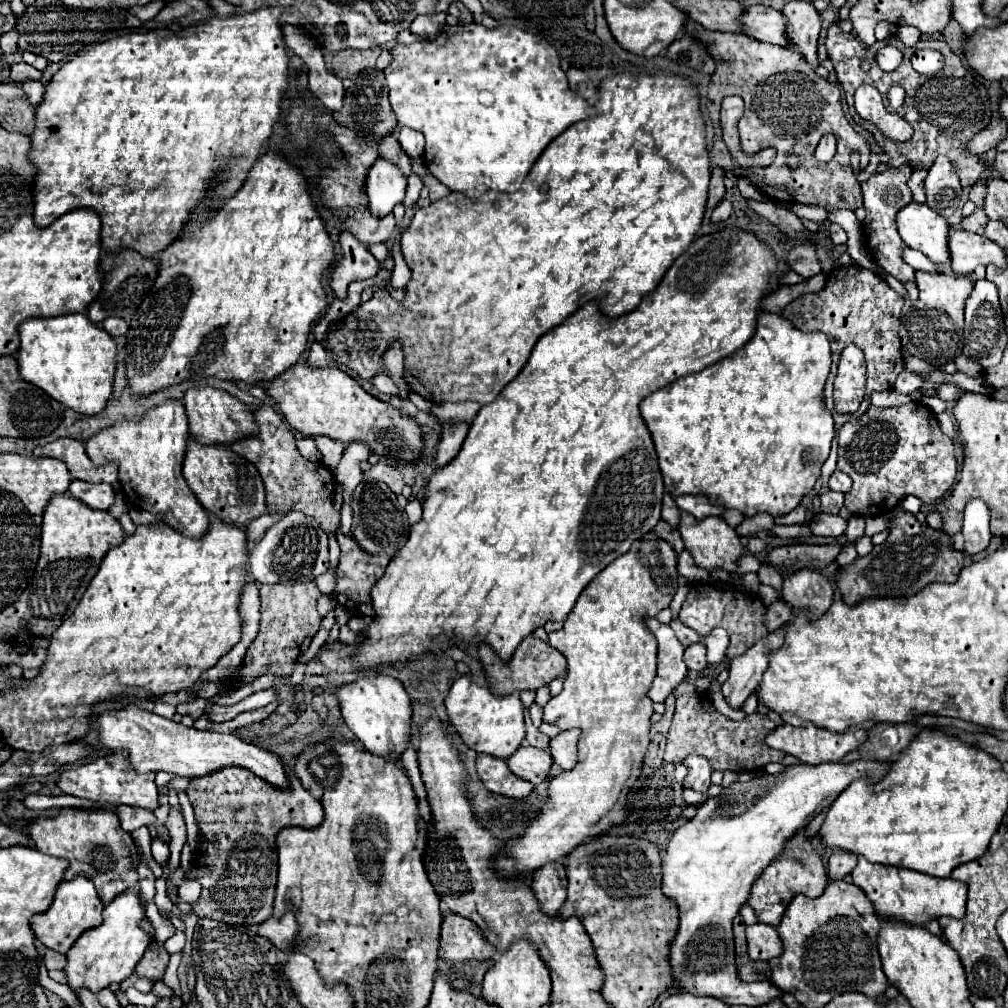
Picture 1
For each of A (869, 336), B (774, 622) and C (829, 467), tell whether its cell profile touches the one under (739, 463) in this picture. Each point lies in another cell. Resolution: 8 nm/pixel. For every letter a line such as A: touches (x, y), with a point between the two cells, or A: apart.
A: touches (830, 365)
B: apart
C: touches (828, 455)

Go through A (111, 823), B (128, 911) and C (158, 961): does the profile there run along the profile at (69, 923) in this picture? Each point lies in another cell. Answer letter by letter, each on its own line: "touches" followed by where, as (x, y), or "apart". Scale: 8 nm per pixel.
A: touches (93, 885)
B: touches (87, 930)
C: apart

